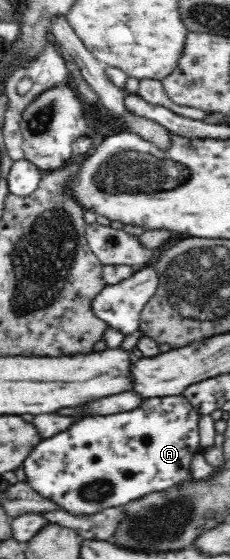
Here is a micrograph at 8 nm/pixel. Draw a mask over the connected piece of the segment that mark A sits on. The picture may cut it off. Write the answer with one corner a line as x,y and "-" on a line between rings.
164,396
155,398
145,398
140,405
133,410
123,411
123,413
115,413
105,417
87,417
77,420
69,429
57,433
54,437
41,440
38,445
29,453
25,459
22,469
26,474
26,482
30,488
33,488
39,496
53,501
59,506
59,510
65,510
71,515
93,515
102,512
104,509
112,507
123,507
129,504
130,501
141,499
155,492
164,492
173,486
177,486
180,482
192,479
191,463
196,454
201,453
199,440
199,421
202,415
187,399
182,396

